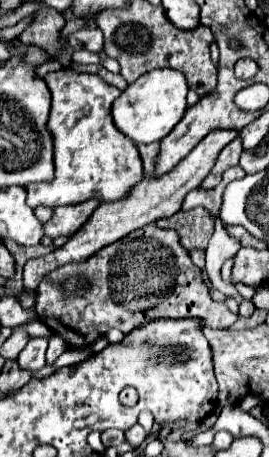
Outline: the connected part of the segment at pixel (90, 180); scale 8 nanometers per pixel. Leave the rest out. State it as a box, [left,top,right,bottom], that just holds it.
[27,69,145,209]

